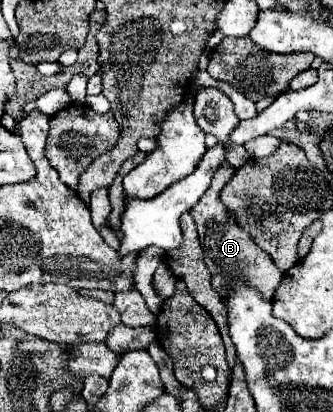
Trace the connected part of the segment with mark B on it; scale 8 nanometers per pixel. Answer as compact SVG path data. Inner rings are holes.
M230 164L218 168L218 172L214 174L212 178L212 184L210 184L210 190L202 196L202 200L198 200L198 204L190 210L190 216L194 218L196 222L196 228L198 228L198 236L200 236L200 242L202 242L202 250L204 250L204 262L212 274L212 286L216 290L216 294L220 296L220 300L226 300L226 294L228 290L232 288L230 286L230 278L234 278L236 274L248 282L252 288L256 288L266 300L272 300L276 288L280 286L282 282L282 270L274 264L274 260L264 252L260 250L254 240L250 238L248 232L244 232L242 228L238 228L238 224L234 222L234 218L228 214L228 210L224 208L224 204L220 202L218 194L220 190L226 186L226 182L232 178L234 174L234 168Z

